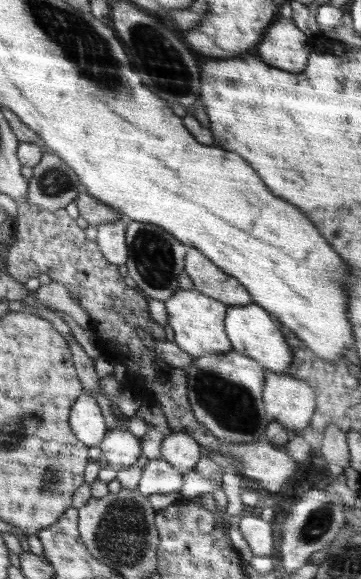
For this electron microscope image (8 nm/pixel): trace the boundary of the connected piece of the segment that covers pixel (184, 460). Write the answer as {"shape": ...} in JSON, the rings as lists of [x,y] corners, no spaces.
{"shape":[[[176,432],[162,440],[161,457],[183,475],[196,468],[201,459],[200,444],[187,433]]]}

